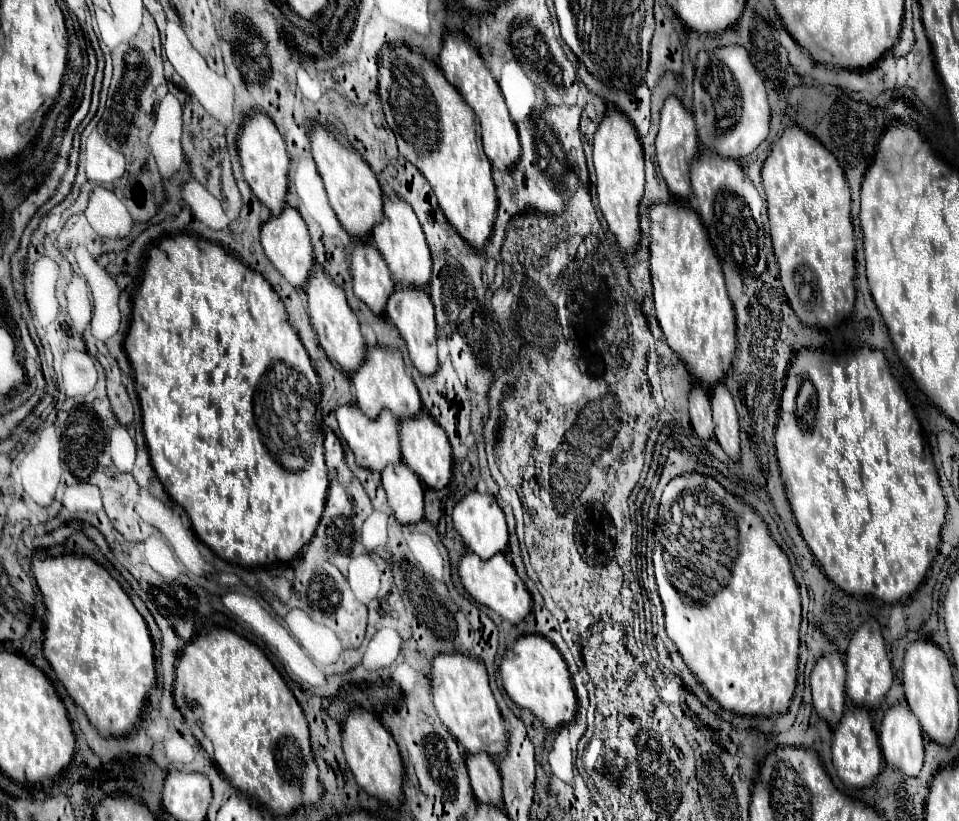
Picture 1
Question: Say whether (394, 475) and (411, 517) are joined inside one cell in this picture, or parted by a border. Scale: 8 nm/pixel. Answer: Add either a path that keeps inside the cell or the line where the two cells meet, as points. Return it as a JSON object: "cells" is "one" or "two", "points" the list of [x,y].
{"cells":"one","points":[[402,495]]}

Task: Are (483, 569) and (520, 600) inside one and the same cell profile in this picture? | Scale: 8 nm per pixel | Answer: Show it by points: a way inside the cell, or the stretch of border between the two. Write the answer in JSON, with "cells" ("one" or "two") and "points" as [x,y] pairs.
{"cells":"one","points":[[500,589]]}

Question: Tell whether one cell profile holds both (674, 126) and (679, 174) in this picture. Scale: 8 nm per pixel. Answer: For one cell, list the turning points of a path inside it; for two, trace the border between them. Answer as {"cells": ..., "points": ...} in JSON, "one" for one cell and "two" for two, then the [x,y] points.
{"cells":"one","points":[[673,151]]}

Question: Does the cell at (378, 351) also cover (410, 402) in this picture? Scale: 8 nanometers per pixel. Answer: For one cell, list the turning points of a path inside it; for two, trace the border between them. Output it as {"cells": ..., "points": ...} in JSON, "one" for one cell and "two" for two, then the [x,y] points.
{"cells":"one","points":[[396,399],[410,399]]}

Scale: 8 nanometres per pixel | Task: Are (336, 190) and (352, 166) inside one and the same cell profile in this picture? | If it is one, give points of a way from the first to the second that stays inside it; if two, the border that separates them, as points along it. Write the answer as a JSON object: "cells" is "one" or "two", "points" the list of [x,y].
{"cells":"one","points":[[343,176]]}

